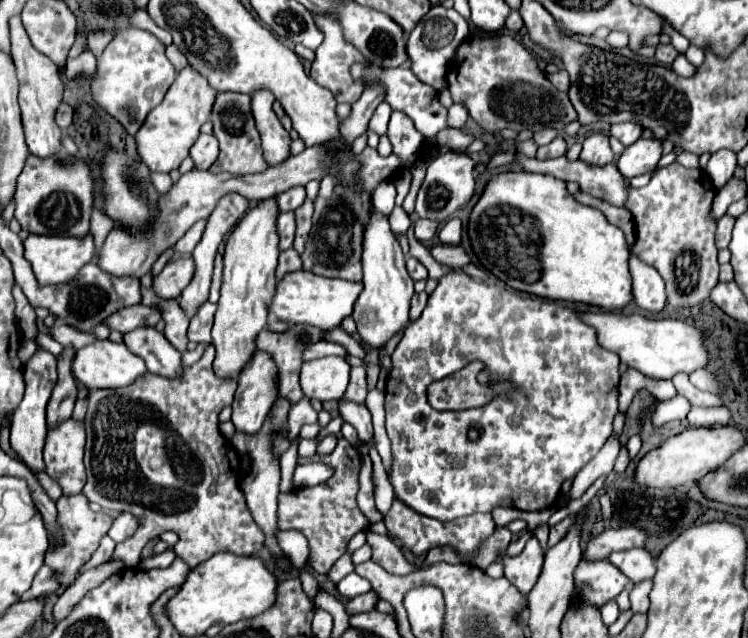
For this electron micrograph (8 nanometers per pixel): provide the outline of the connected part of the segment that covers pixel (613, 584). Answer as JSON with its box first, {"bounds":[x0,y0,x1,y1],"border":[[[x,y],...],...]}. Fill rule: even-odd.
{"bounds":[574,560,628,608],"border":[[[608,560],[580,562],[574,572],[576,600],[584,600],[596,608],[608,600],[614,600],[626,588],[626,584],[628,580]]]}

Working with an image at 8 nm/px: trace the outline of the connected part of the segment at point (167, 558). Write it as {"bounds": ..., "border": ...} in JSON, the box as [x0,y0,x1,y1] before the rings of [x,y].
{"bounds":[138,548,176,570],"border":[[[168,548],[168,550],[164,550],[162,554],[152,554],[152,556],[148,556],[148,558],[142,558],[142,562],[138,564],[142,570],[152,570],[152,568],[166,568],[172,560],[176,558],[176,554],[174,554],[174,550],[172,548]]]}

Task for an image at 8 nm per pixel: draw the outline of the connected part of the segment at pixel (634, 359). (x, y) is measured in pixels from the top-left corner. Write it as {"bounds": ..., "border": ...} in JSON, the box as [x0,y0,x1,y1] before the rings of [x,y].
{"bounds":[582,312,708,380],"border":[[[598,312],[598,314],[582,314],[582,320],[596,328],[598,342],[620,356],[630,368],[642,372],[648,378],[656,380],[672,380],[678,372],[692,374],[694,370],[708,366],[708,348],[704,344],[704,332],[682,322],[682,320],[650,320],[638,314],[620,316],[612,312]]]}

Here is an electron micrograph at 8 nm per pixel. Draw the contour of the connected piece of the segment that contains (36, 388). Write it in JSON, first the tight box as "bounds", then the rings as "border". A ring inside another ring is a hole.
{"bounds":[10,350,56,470],"border":[[[46,350],[36,352],[24,368],[24,384],[26,384],[24,398],[18,404],[16,412],[12,414],[10,446],[26,462],[26,466],[30,470],[44,470],[42,448],[44,448],[44,440],[46,440],[46,432],[48,432],[48,428],[46,428],[46,404],[48,404],[48,398],[52,394],[52,388],[56,386],[56,358]]]}

